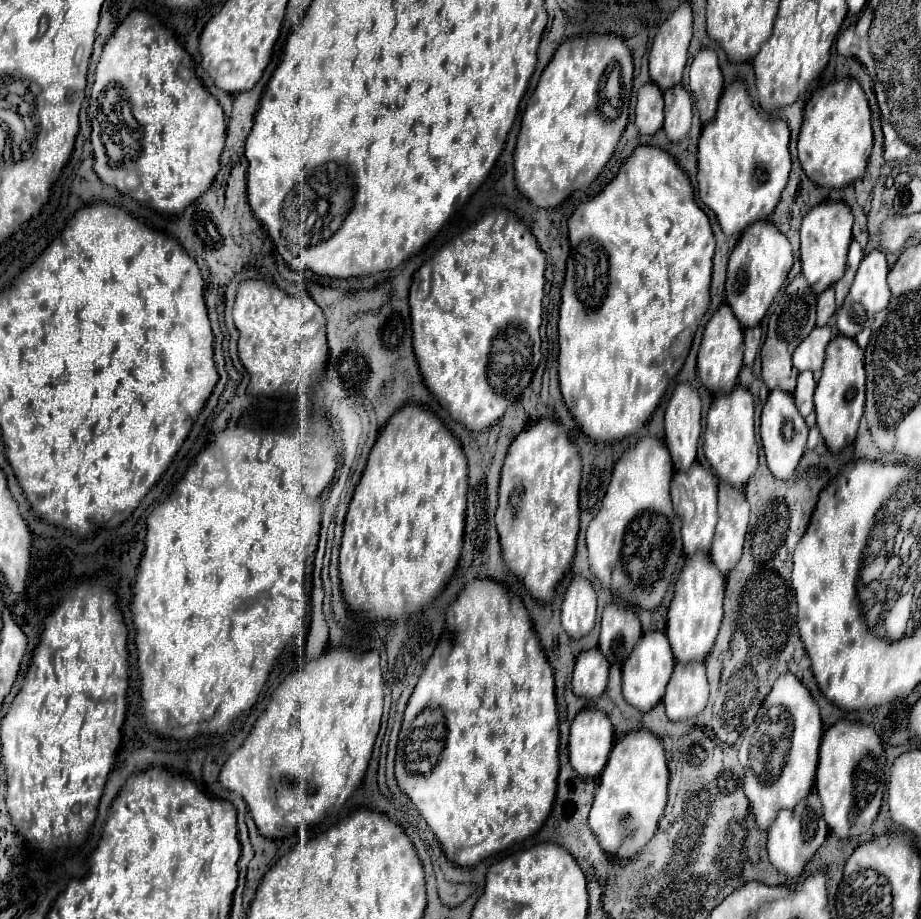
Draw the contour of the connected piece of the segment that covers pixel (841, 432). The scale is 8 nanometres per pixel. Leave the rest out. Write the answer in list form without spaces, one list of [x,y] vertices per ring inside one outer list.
[[[836,336],[826,348],[826,362],[822,368],[822,378],[814,394],[814,406],[818,414],[818,430],[832,452],[840,452],[846,444],[854,442],[858,422],[864,414],[864,392],[866,392],[866,372],[864,372],[864,352],[854,338]]]

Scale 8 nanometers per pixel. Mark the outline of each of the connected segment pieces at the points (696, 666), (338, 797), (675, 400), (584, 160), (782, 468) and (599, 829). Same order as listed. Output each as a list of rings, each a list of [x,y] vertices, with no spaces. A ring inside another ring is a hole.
[[[678,662],[674,666],[674,674],[670,678],[662,702],[672,722],[682,722],[698,716],[708,704],[708,682],[704,662]]]
[[[344,648],[326,650],[318,660],[308,662],[276,688],[248,740],[222,766],[220,784],[244,798],[258,832],[266,838],[284,838],[294,826],[316,824],[332,806],[342,808],[360,786],[380,730],[382,702],[384,684],[378,652],[356,654]]]
[[[678,384],[666,408],[666,446],[672,454],[674,468],[688,472],[696,460],[702,432],[700,396],[690,384]]]
[[[578,36],[570,38],[556,50],[554,58],[542,72],[532,98],[528,100],[514,152],[516,186],[534,206],[544,210],[558,208],[572,192],[590,186],[604,170],[628,124],[632,74],[632,54],[618,36]]]
[[[772,390],[764,408],[762,408],[762,424],[760,424],[760,438],[766,454],[766,462],[770,472],[776,478],[790,478],[804,454],[806,438],[808,438],[808,426],[804,418],[800,416],[792,394],[784,390]]]
[[[646,730],[630,732],[610,752],[610,760],[600,776],[600,786],[590,810],[590,828],[602,850],[612,860],[630,860],[654,836],[668,798],[668,766],[660,738]]]

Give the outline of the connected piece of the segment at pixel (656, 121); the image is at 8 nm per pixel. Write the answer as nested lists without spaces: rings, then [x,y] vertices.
[[[646,84],[638,92],[636,102],[636,126],[640,134],[654,134],[662,128],[662,116],[664,116],[664,100],[662,92],[656,84]]]

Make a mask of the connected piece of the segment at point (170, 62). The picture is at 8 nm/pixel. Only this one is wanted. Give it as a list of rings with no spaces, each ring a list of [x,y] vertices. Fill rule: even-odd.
[[[130,12],[106,42],[88,98],[88,118],[92,124],[94,172],[98,178],[156,212],[182,214],[184,208],[210,188],[220,170],[220,154],[226,142],[222,106],[196,78],[190,54],[150,12]]]

